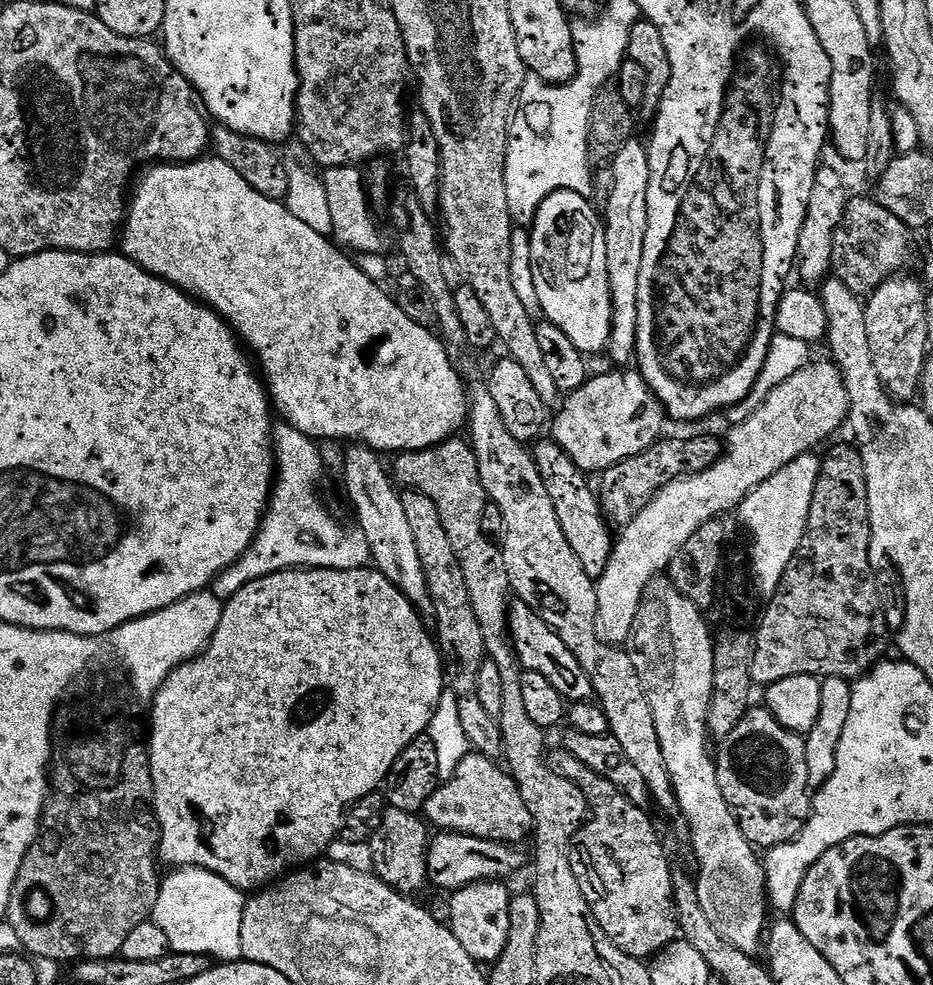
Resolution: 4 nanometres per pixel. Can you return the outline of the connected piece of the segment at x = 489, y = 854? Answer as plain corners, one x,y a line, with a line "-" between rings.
437,831
429,839
426,854
429,885
433,889
441,888
445,894
451,894
468,884
477,884
482,880
507,881
507,876
522,871
527,860
529,863
529,853
527,856
522,849
523,847
514,844
503,844
501,840
474,838
461,832

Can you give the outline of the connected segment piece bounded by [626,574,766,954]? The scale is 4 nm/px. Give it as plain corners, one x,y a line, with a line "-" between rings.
661,574
652,577
652,580
646,586
642,598
638,602
638,610
634,614
634,626
630,626
630,634
626,641
626,651
630,662
634,664
634,670
642,682
642,690
646,694
646,702
650,702
650,714
654,716
654,730
658,730
658,742
662,748
662,758
666,764
666,770
670,776
670,782
673,786
673,792
676,795
676,806
679,815
684,815
684,820
688,823
688,836
692,839
692,856
696,859
696,872
694,871
694,883
698,890
698,902
702,902
702,914
706,914
710,926
718,930
718,934
730,946
738,946
738,950
749,954
759,953
762,948
762,937
766,932
766,920
764,924
764,908
766,912
766,885
764,883
764,866
757,849
742,834
738,826
735,814
730,810
726,798
722,798
722,790
718,786
716,777
716,766
713,757
710,755
710,748
707,748
710,733
708,730
708,699
712,696
712,687
714,686
714,632
708,629
708,624
704,621
705,613
690,598
686,598
672,584
667,575

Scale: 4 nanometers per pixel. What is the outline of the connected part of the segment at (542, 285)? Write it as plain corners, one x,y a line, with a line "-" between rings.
554,192
540,203
532,218
530,231
532,237
528,240
528,260
532,263
532,288
536,291
536,300
540,303
543,319
549,320
554,326
558,326
558,330
562,330
562,334
566,334
566,338
570,338
570,342
574,342
574,346
581,354
589,354
588,352
603,353
608,346
610,338
610,330
612,329
612,295
610,294
610,286
608,285
608,271
606,270
606,242
604,241
604,230
601,221
598,219
598,212
592,209
593,201
589,197
578,194
577,192

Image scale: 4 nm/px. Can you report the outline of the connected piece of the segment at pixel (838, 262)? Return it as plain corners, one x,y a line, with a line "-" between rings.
867,195
849,199
842,222
834,230
832,272
852,292
870,294
882,282
897,275
912,256
913,233
901,220
894,218
886,206

